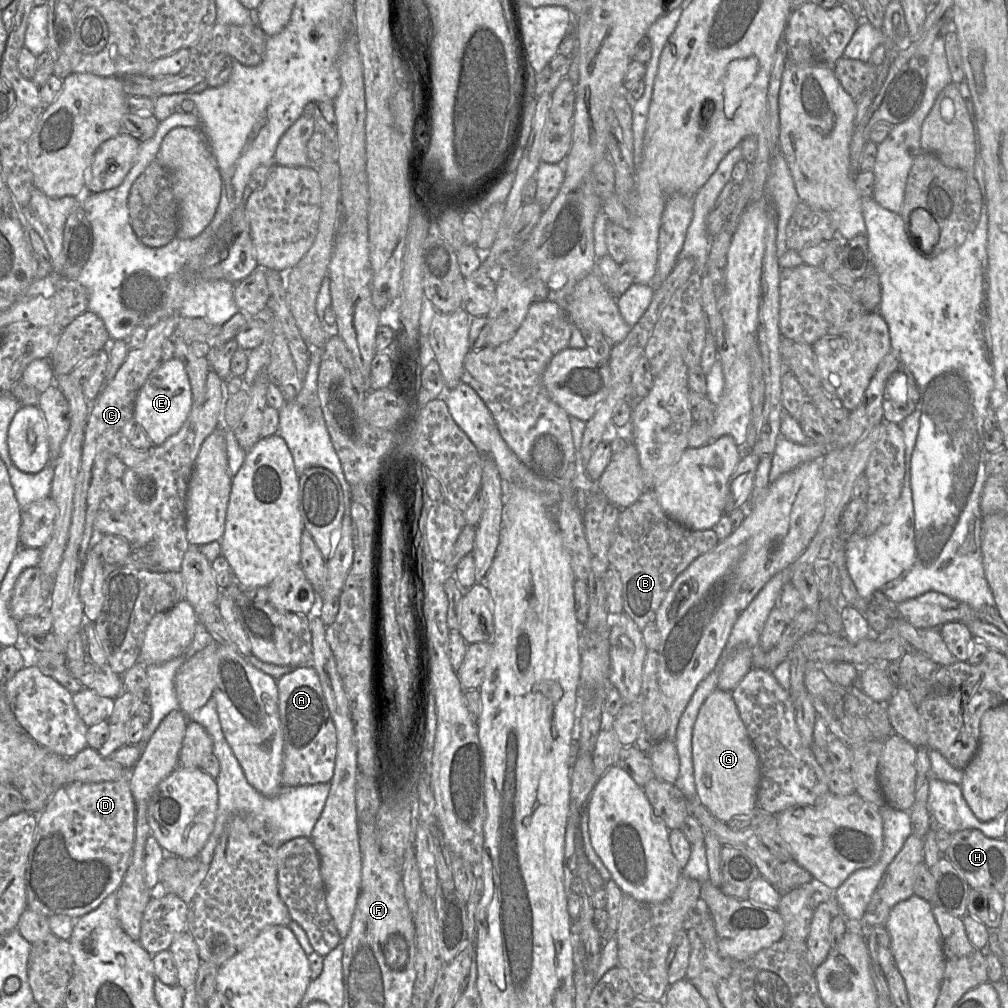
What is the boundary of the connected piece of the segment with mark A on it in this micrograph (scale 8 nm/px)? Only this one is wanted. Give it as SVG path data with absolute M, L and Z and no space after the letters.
M310 664L300 665L277 680L283 731L282 783L296 787L331 782L337 755L337 732L319 676Z

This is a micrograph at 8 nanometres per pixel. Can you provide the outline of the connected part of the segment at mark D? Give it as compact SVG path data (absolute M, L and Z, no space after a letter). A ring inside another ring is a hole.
M124 776L114 781L99 783L73 782L62 786L54 792L43 810L37 816L36 832L28 854L25 870L27 907L41 913L45 917L66 915L78 919L96 909L110 894L119 889L129 867L133 853L136 830L136 803L130 788L129 778L128 776Z

